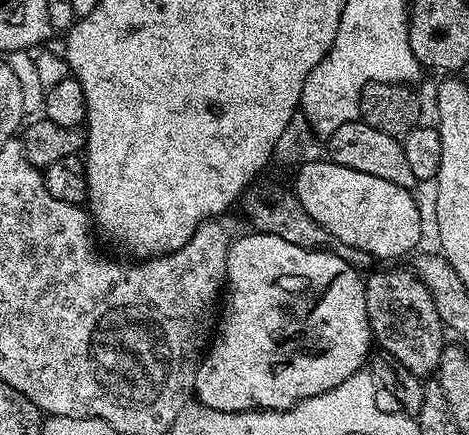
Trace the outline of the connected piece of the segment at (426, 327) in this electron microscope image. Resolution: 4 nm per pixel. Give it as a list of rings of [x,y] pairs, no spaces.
[[[397,266],[382,267],[385,268],[382,272],[370,271],[370,276],[364,277],[369,328],[373,331],[376,347],[390,361],[401,364],[416,376],[432,377],[447,343],[447,329],[441,323],[439,310],[435,310],[427,286],[419,282],[417,273],[408,267],[393,267]]]

